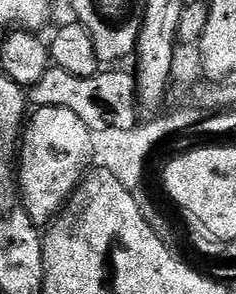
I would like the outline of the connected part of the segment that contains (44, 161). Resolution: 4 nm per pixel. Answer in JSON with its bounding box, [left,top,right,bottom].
[20,107,91,227]

